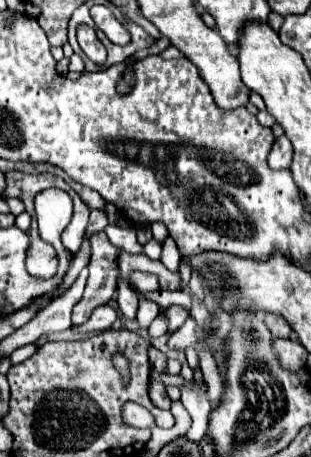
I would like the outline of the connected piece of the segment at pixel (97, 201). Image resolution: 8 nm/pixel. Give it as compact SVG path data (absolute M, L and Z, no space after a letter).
M72 182L70 184L78 194L80 194L80 198L90 206L90 208L102 208L104 210L104 200L100 198L100 194L96 194L96 192L92 192L92 188L86 188L86 186L80 186L78 182Z

